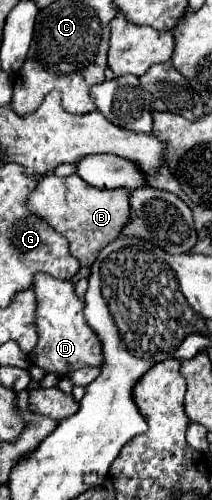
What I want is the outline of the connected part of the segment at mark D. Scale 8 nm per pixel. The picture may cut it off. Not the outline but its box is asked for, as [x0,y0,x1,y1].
[30,272,102,376]

